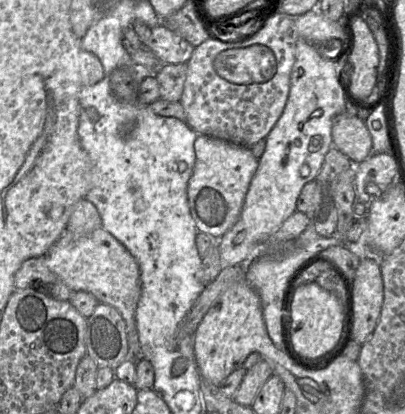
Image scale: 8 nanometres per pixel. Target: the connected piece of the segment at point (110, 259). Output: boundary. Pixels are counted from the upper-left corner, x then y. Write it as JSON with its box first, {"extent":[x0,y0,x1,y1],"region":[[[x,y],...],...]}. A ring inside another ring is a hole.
{"extent":[44,227,142,361],"region":[[[102,227],[95,230],[91,234],[84,237],[75,237],[72,233],[62,233],[61,237],[57,240],[57,242],[50,248],[50,250],[44,256],[46,260],[46,265],[49,267],[51,271],[53,271],[56,275],[58,275],[62,281],[69,287],[72,291],[86,291],[93,294],[100,303],[108,304],[116,308],[121,316],[123,317],[126,323],[126,332],[128,339],[128,348],[129,348],[129,357],[131,356],[131,360],[137,358],[137,361],[142,360],[142,356],[140,355],[140,343],[138,336],[138,329],[136,324],[136,308],[141,295],[141,279],[140,279],[140,269],[135,260],[135,258],[131,255],[131,253],[126,249],[126,247],[120,243],[113,235],[111,235],[108,231],[103,229]]]}

